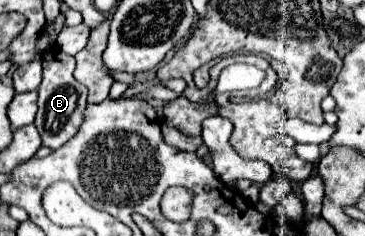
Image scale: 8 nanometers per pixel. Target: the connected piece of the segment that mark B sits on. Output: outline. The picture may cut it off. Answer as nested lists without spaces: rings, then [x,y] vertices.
[[[56,45],[46,47],[40,55],[40,61],[42,61],[44,77],[38,87],[38,113],[36,113],[34,125],[38,127],[38,133],[42,135],[42,145],[56,151],[66,141],[70,141],[72,135],[78,133],[78,127],[82,125],[82,115],[86,109],[88,89],[82,83],[78,83],[72,75],[76,65],[74,57],[62,53]]]

